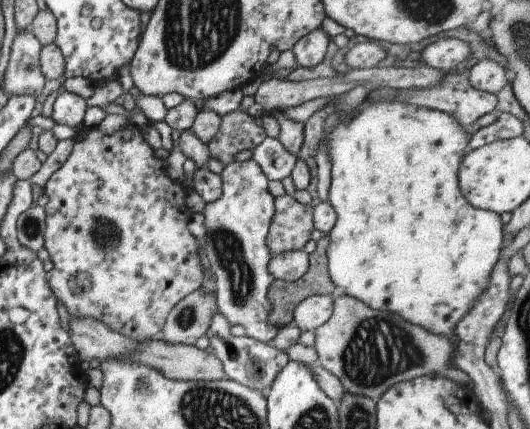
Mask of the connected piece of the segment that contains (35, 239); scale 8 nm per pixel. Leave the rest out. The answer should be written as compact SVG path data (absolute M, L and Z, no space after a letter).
M39 205L31 206L27 211L22 211L18 218L18 240L37 253L43 248L45 228L45 210Z

